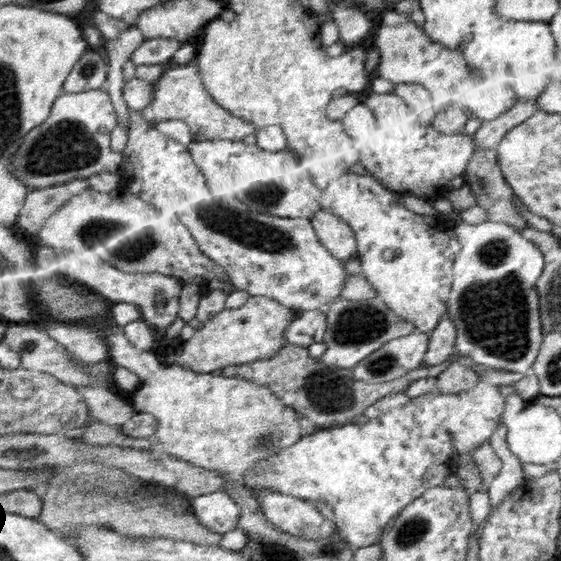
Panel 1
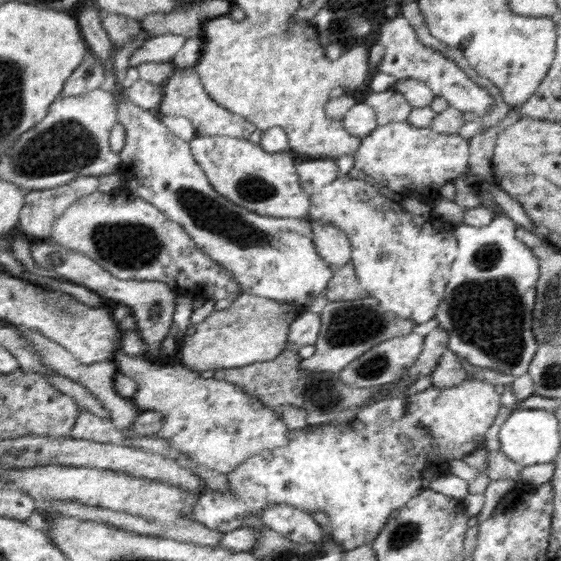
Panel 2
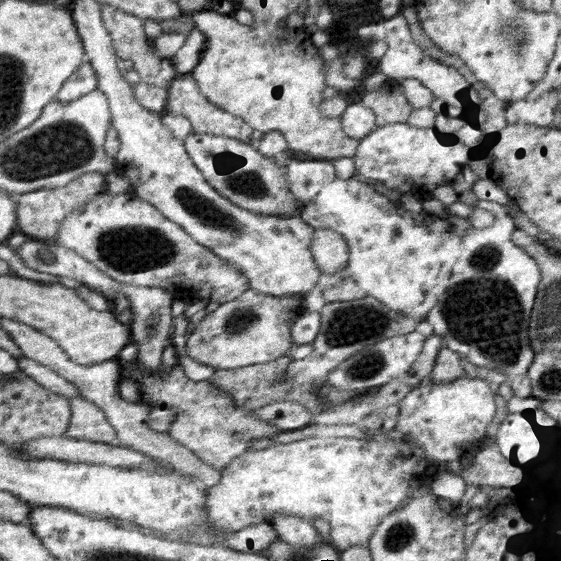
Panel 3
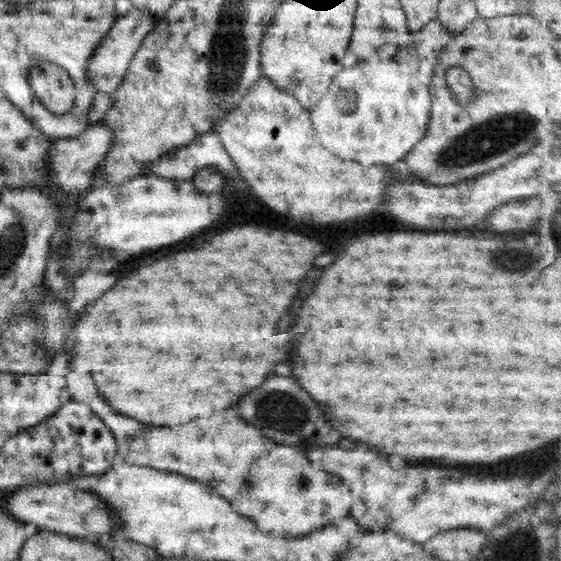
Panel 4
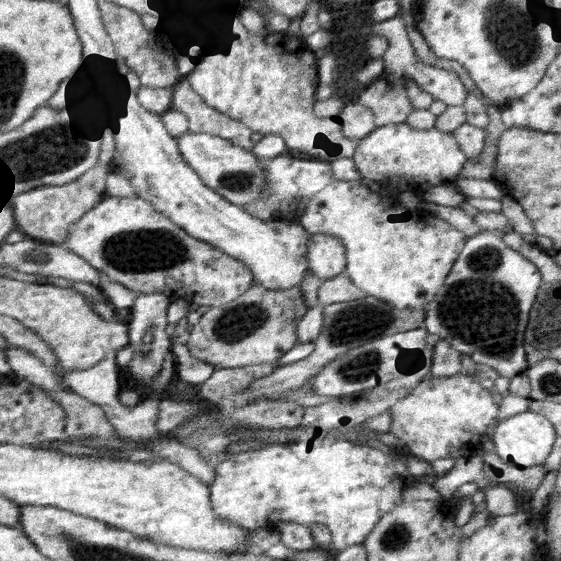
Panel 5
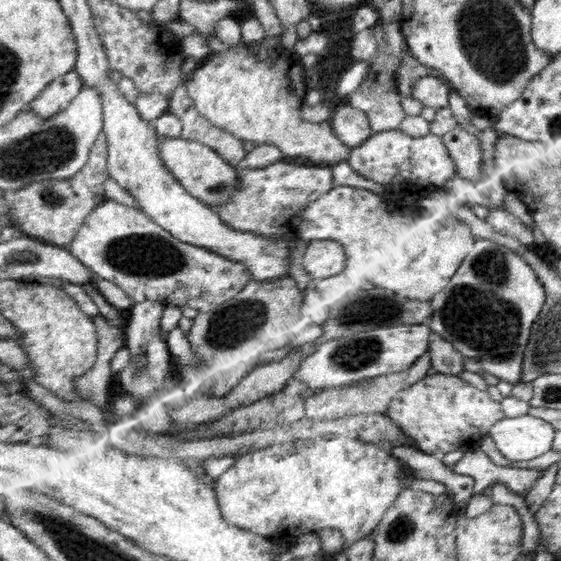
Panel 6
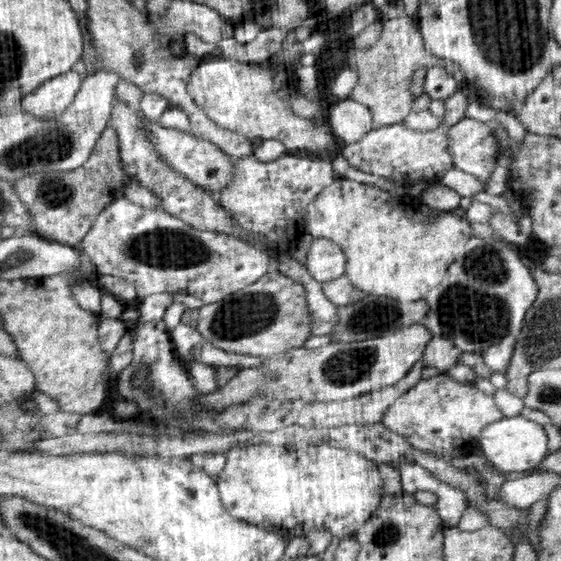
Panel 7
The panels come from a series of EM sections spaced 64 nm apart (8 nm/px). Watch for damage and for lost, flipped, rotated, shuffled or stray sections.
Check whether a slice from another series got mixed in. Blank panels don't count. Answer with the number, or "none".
4

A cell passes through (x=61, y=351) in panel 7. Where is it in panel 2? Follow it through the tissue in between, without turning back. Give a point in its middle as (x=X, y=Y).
(x=89, y=335)

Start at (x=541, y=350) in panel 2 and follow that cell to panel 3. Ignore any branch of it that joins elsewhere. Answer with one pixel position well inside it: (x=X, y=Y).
(x=554, y=378)

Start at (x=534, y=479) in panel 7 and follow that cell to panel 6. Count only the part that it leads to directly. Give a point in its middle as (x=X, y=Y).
(x=519, y=480)

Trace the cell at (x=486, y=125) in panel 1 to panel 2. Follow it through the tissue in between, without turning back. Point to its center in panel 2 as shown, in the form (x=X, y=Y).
(x=480, y=160)

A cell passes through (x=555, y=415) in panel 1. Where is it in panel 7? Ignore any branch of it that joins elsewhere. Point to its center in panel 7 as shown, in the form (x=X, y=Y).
(x=511, y=444)

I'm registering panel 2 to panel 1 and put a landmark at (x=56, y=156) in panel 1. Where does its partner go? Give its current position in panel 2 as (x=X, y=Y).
(x=60, y=155)

